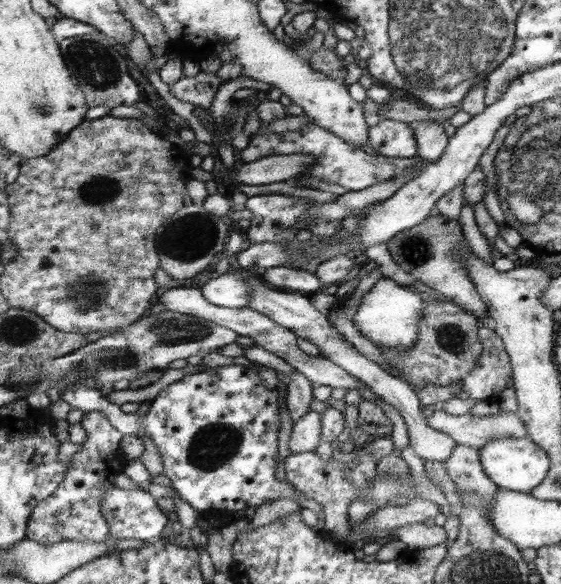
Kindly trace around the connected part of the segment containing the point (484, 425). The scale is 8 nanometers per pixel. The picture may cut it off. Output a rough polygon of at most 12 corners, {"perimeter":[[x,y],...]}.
{"perimeter":[[436,407],[426,419],[454,443],[478,452],[494,438],[529,438],[524,419],[458,416]]}

